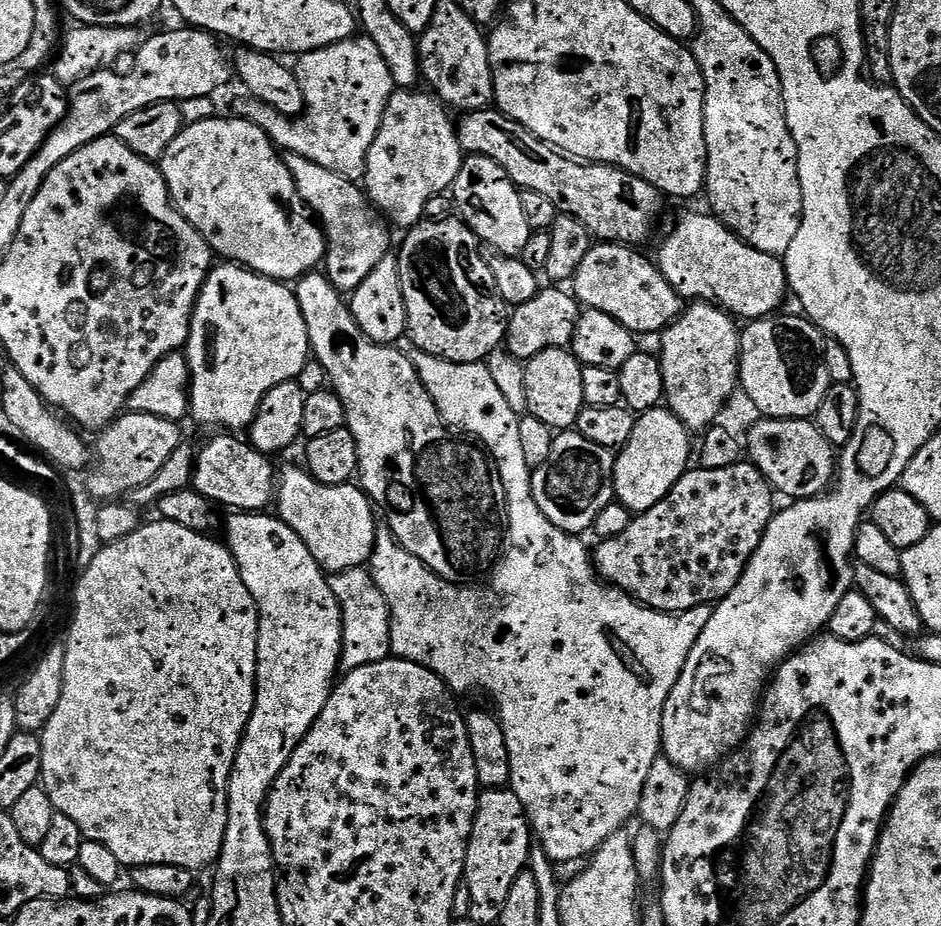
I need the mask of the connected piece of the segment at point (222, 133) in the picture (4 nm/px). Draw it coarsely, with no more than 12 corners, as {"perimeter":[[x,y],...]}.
{"perimeter":[[196,120],[158,167],[217,257],[296,282],[325,234],[272,139]]}

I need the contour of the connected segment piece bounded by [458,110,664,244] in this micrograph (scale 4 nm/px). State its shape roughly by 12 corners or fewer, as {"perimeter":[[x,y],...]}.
{"perimeter":[[499,110],[458,120],[494,158],[595,239],[644,241],[664,202],[616,165],[557,152]]}

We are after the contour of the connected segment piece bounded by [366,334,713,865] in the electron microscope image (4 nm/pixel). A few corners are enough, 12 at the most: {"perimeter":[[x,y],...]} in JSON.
{"perimeter":[[410,358],[507,498],[492,584],[377,523],[392,651],[496,699],[557,865],[639,813],[713,605],[605,584],[534,500],[524,364]]}

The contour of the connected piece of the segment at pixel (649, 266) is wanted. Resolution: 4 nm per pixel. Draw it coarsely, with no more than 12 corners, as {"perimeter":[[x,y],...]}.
{"perimeter":[[593,243],[570,281],[585,309],[663,333],[686,302],[624,244]]}

